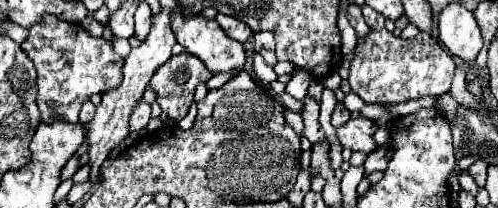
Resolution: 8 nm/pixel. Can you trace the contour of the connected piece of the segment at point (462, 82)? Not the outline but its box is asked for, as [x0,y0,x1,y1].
[449,68,481,110]

